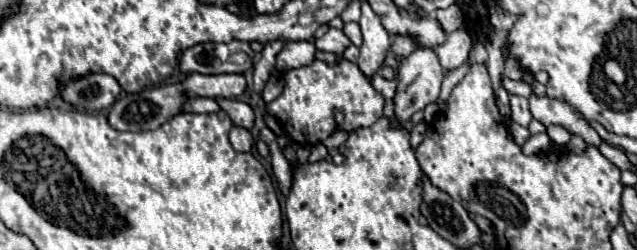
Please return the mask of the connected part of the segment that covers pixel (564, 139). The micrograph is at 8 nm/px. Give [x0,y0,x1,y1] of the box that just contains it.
[546,125,572,145]

